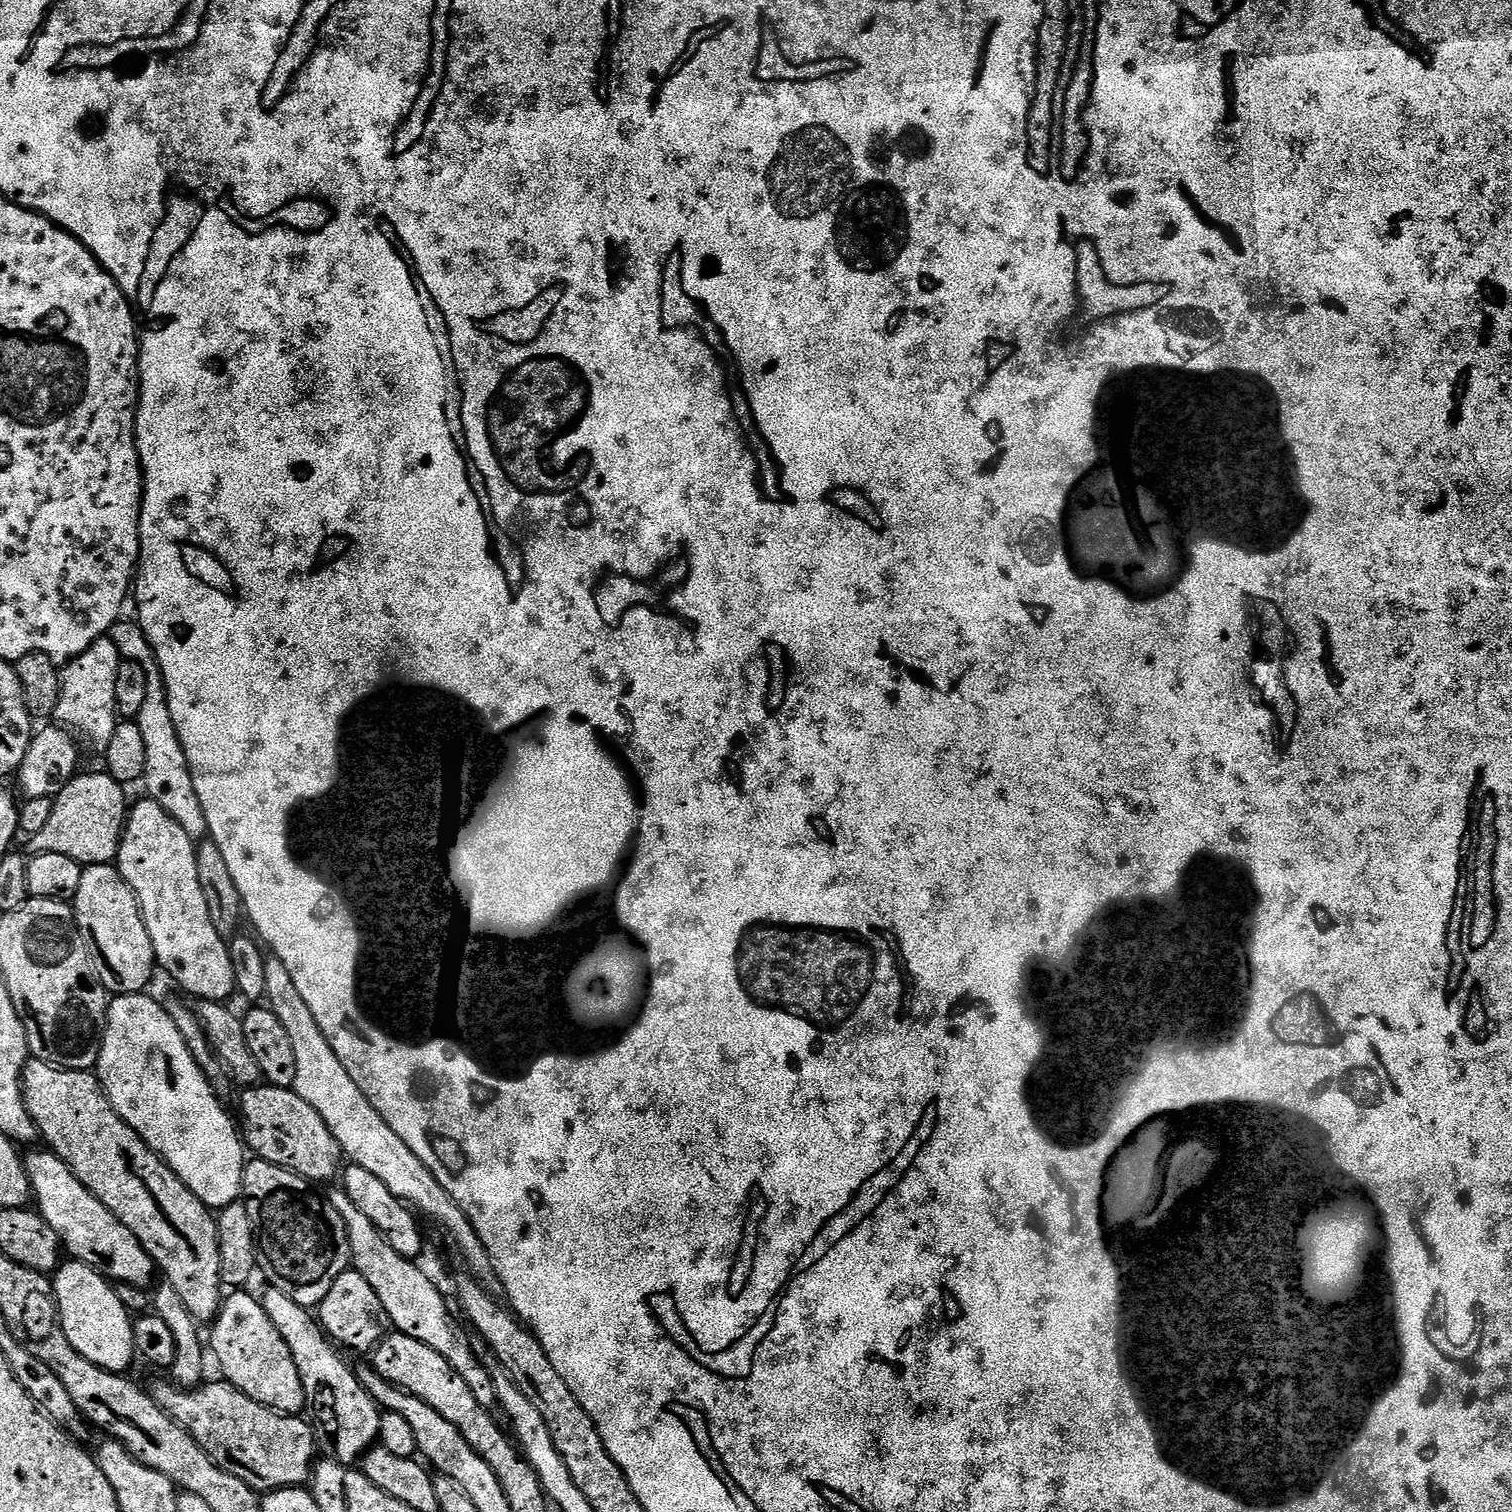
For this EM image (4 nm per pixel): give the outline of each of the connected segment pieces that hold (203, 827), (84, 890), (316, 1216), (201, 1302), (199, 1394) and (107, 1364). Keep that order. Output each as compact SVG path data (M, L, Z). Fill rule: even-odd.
M121 618L117 620L111 630L110 639L114 642L114 646L118 646L121 657L125 661L140 664L146 670L146 682L148 683L146 686L146 702L142 702L142 710L134 718L134 723L140 727L142 738L146 741L146 770L144 771L142 787L148 791L145 792L147 799L158 802L158 806L162 806L162 810L166 810L166 814L170 814L170 818L174 818L174 822L178 822L178 826L182 826L182 830L186 830L186 834L193 842L203 842L209 839L206 810L202 810L202 802L198 802L198 790L194 790L194 778L190 774L190 766L186 762L182 742L178 742L178 730L174 730L174 718L170 718L168 695L164 689L164 679L160 673L154 650L135 619Z
M115 863L87 865L74 897L76 926L88 943L98 978L112 994L140 994L157 967L150 934L140 913L140 903Z
M252 1158L244 1165L244 1186L242 1189L242 1202L246 1206L246 1210L250 1210L250 1222L254 1226L254 1238L256 1239L256 1263L258 1265L259 1275L265 1276L271 1287L282 1290L282 1294L286 1294L290 1298L294 1298L296 1304L302 1305L309 1310L315 1309L322 1302L322 1298L326 1298L326 1294L330 1294L330 1286L334 1286L334 1282L338 1279L338 1274L349 1271L350 1268L350 1242L346 1234L346 1226L342 1222L342 1214L338 1214L338 1210L323 1195L319 1196L317 1189L313 1187L309 1181L304 1180L298 1174L294 1174L285 1168L274 1166L270 1162L259 1158Z
M35 1058L29 1059L28 1065L24 1067L24 1101L26 1102L26 1110L30 1114L30 1118L34 1118L34 1126L41 1141L45 1140L47 1147L58 1158L62 1158L62 1162L66 1162L66 1166L70 1166L70 1170L78 1178L78 1182L82 1182L82 1186L86 1186L86 1190L90 1190L90 1194L94 1194L94 1198L98 1198L98 1202L102 1202L102 1206L106 1206L106 1210L110 1210L110 1214L114 1214L114 1218L118 1218L118 1222L122 1222L122 1226L126 1226L126 1230L130 1230L130 1234L134 1234L134 1238L138 1238L140 1245L146 1250L146 1254L152 1259L153 1265L157 1269L164 1271L163 1279L170 1286L174 1286L174 1290L178 1290L178 1294L182 1298L182 1302L186 1302L186 1310L190 1310L190 1314L198 1322L211 1322L215 1320L220 1312L222 1303L222 1285L220 1282L220 1229L218 1227L217 1217L214 1215L213 1209L207 1208L199 1198L194 1195L186 1186L186 1182L182 1182L182 1178L178 1178L178 1174L174 1174L174 1170L170 1170L170 1166L161 1158L148 1143L146 1143L136 1131L133 1130L126 1121L114 1110L114 1106L108 1101L108 1095L104 1093L104 1087L100 1084L100 1077L92 1070L74 1070L73 1068L57 1068L54 1064L48 1064L45 1060Z
M223 1378L217 1379L217 1384L205 1382L191 1390L185 1390L165 1380L158 1381L150 1388L154 1402L174 1422L191 1434L194 1442L198 1442L201 1450L219 1468L234 1474L234 1478L242 1478L246 1486L255 1488L260 1494L274 1492L277 1488L304 1486L311 1481L314 1465L318 1460L318 1455L316 1456L318 1441L313 1425L307 1419L300 1416L286 1416L282 1412L275 1412L273 1408L262 1406Z
M64 1262L54 1273L54 1299L60 1311L60 1325L70 1338L70 1346L96 1367L124 1374L128 1360L137 1359L136 1348L130 1342L130 1316L121 1309L111 1287L104 1288L105 1277L79 1262Z

